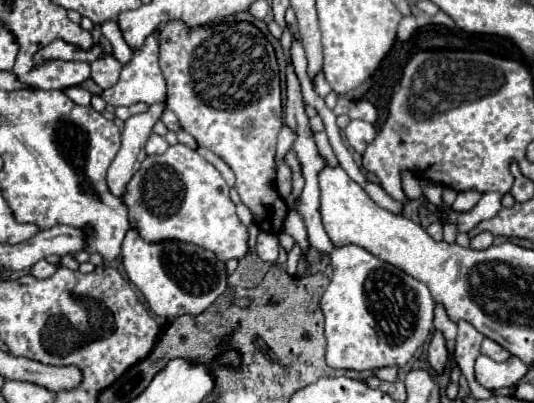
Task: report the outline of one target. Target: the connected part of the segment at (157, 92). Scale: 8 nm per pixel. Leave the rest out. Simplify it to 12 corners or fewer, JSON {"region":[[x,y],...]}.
{"region":[[158,38],[134,50],[116,86],[112,106],[166,100]]}

